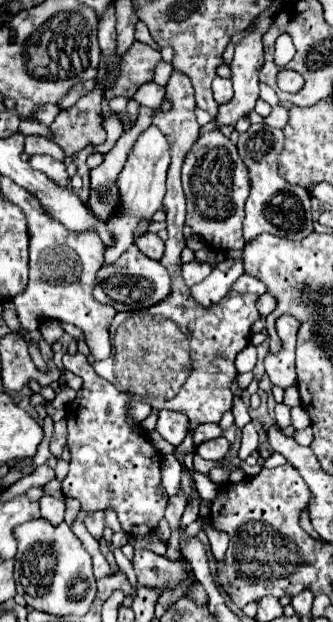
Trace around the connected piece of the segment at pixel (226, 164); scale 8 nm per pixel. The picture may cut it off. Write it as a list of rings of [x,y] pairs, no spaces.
[[[220,130],[202,134],[196,146],[192,146],[184,158],[182,186],[188,200],[186,224],[192,228],[192,232],[204,238],[204,242],[214,250],[242,250],[242,220],[244,204],[250,194],[250,178],[232,140]]]

